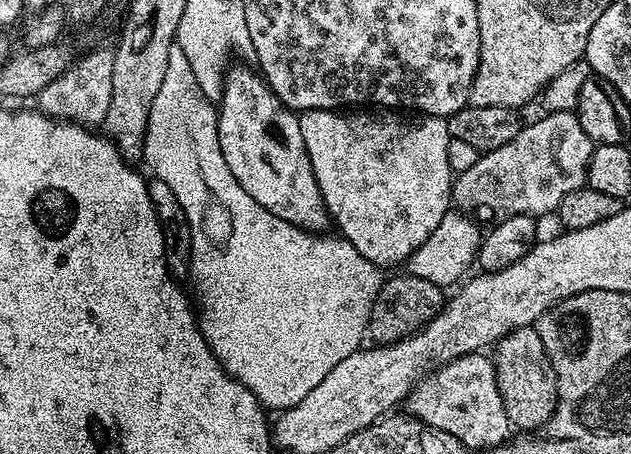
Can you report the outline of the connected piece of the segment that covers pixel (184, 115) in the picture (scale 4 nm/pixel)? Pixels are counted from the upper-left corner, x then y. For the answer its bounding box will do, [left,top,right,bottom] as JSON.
[142,46,385,413]

